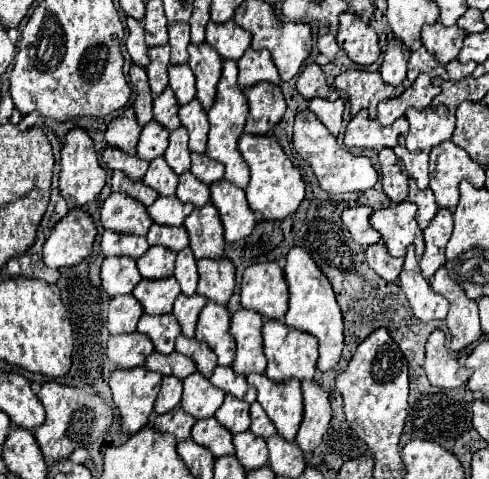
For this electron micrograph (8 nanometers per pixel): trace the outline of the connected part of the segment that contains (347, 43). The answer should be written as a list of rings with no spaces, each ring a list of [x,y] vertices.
[[[344,12],[340,16],[340,30],[336,38],[338,38],[338,46],[346,50],[348,58],[354,64],[370,66],[380,56],[376,32],[352,12]]]

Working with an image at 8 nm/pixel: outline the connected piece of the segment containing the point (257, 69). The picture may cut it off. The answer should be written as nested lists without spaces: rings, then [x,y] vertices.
[[[248,48],[242,58],[238,60],[238,86],[252,86],[254,82],[272,82],[272,84],[280,84],[280,76],[278,70],[268,54],[268,50],[254,50]]]

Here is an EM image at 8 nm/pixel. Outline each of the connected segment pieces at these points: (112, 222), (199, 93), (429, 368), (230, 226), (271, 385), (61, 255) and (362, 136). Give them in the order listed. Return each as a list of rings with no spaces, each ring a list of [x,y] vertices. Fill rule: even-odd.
[[[112,192],[106,198],[100,216],[104,228],[122,234],[146,234],[152,226],[152,218],[148,216],[144,204],[124,192]]]
[[[206,42],[190,44],[190,68],[196,76],[196,98],[202,102],[204,110],[210,110],[216,94],[216,84],[222,72],[222,58],[220,54]]]
[[[434,330],[426,342],[426,376],[432,386],[438,388],[460,388],[472,376],[472,370],[460,366],[446,350],[446,338],[442,330]]]
[[[218,180],[210,186],[210,196],[224,224],[224,240],[236,242],[250,236],[256,226],[256,216],[246,202],[244,190],[228,180]]]
[[[248,374],[248,384],[258,390],[258,402],[276,424],[278,434],[292,442],[302,422],[302,390],[296,378],[274,382],[264,374]]]
[[[82,208],[70,210],[44,244],[44,264],[48,268],[72,268],[92,254],[96,224]]]
[[[360,110],[348,124],[344,134],[346,146],[382,150],[394,148],[398,144],[398,136],[408,132],[408,120],[402,118],[392,126],[382,126],[378,120],[370,120],[366,110]]]

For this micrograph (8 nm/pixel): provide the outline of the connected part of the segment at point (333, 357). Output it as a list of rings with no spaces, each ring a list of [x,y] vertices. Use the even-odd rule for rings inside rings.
[[[292,248],[286,256],[286,282],[290,288],[290,302],[288,302],[288,312],[286,312],[286,326],[290,328],[298,328],[304,330],[312,336],[318,338],[320,344],[320,358],[316,368],[320,372],[332,370],[338,360],[340,360],[340,352],[344,346],[344,334],[342,334],[342,314],[340,314],[340,306],[336,302],[334,290],[328,282],[328,278],[320,272],[320,268],[316,266],[316,262],[310,258],[310,254],[302,248]]]

